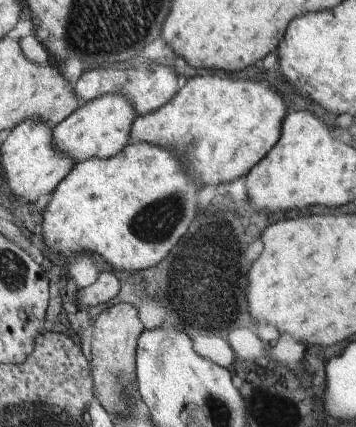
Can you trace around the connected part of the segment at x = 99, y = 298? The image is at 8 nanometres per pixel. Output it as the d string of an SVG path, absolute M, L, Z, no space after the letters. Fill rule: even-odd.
M102 267L98 280L90 286L78 290L77 299L80 306L95 307L112 301L122 292L121 282L112 270Z

